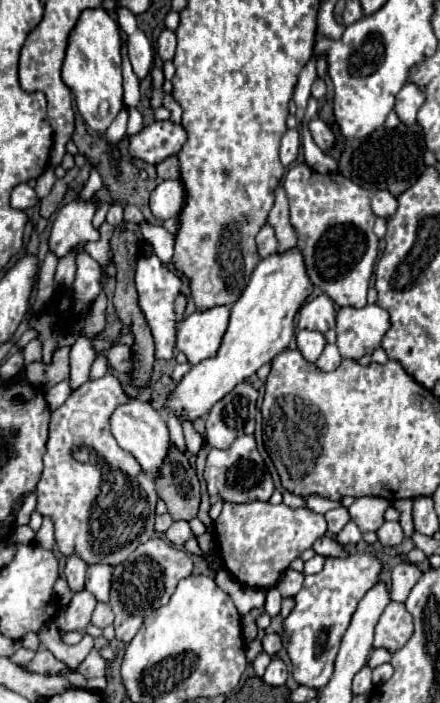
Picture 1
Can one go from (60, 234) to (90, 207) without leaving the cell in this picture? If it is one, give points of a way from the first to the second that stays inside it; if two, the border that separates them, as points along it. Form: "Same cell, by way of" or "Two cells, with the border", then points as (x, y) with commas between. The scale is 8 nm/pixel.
Same cell, by way of (63, 226)

